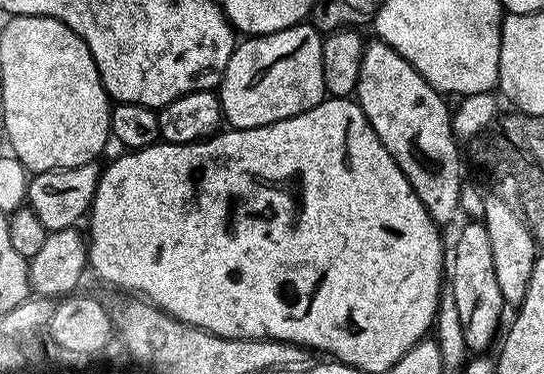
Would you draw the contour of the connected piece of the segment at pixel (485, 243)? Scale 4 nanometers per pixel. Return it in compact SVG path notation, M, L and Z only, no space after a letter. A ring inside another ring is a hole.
M467 223L460 229L455 239L455 264L452 267L450 264L449 279L449 286L457 297L457 313L461 317L461 329L465 329L468 352L486 352L483 350L494 341L495 334L496 339L500 334L499 318L505 310L501 288L497 285L497 272L493 269L493 244L489 241L486 223Z

